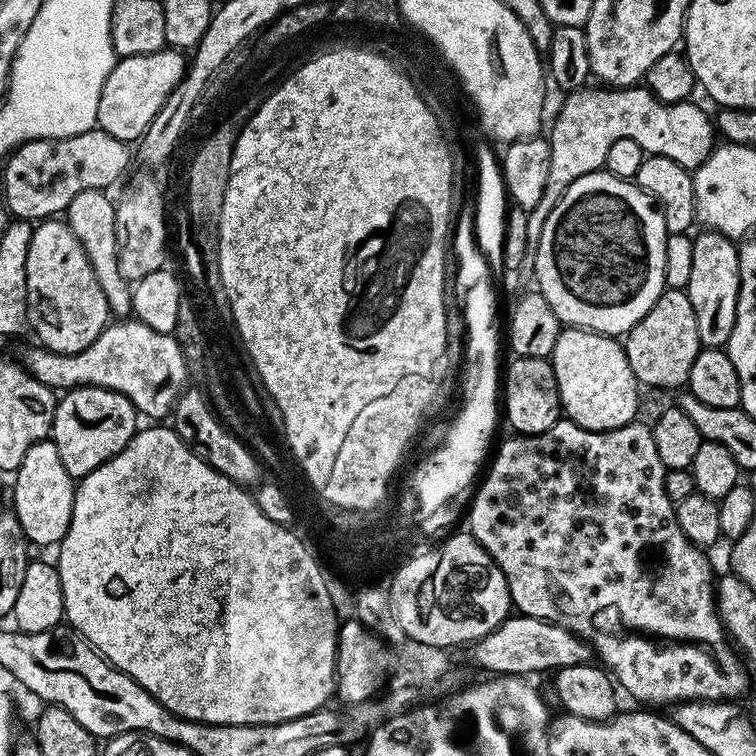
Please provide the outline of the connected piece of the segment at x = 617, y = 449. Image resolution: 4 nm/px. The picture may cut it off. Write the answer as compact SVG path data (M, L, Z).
M561 418L557 420L554 426L550 426L550 430L546 430L537 436L526 436L523 434L509 435L509 440L504 440L500 444L500 449L496 452L496 457L492 460L492 465L488 468L488 473L484 476L484 481L479 481L480 489L476 492L476 497L472 500L472 509L468 512L467 531L471 532L472 537L482 545L483 548L490 554L490 558L494 558L496 565L502 570L502 574L508 583L508 593L512 599L515 611L525 616L533 616L539 620L549 620L551 624L562 626L566 630L570 630L574 635L582 637L591 647L593 653L600 656L599 663L614 677L615 683L621 689L624 688L636 700L641 700L641 705L656 706L652 704L668 704L667 706L675 706L686 700L718 700L721 702L736 702L748 692L748 687L751 686L752 680L750 669L743 659L738 655L737 649L734 647L731 640L728 638L727 632L724 630L724 623L720 621L720 613L716 611L716 580L712 576L712 564L708 561L709 553L705 549L700 548L694 542L690 542L690 538L686 538L686 534L682 534L682 526L678 526L678 518L672 500L666 494L664 489L664 474L665 466L662 458L658 458L658 446L654 446L654 434L652 433L652 424L646 422L643 424L643 419L637 418L629 422L626 426L618 426L614 430L606 430L605 432L595 432L594 430L586 430L582 426L578 426L572 420Z

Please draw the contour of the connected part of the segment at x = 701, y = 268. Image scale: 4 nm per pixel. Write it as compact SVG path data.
M711 230L701 233L694 239L694 271L690 274L686 291L690 306L694 306L694 318L698 318L701 345L706 348L724 348L734 330L734 318L740 310L740 254L733 237Z

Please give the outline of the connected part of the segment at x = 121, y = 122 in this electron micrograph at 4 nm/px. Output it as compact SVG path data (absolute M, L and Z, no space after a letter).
M165 46L150 54L119 57L102 86L97 125L119 140L139 141L163 103L183 79L185 69L186 56L178 48Z

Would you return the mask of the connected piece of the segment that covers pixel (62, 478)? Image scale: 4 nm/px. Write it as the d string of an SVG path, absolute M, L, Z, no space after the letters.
M51 438L38 442L26 450L20 468L14 473L16 489L12 492L14 511L18 522L22 522L22 530L33 545L59 545L66 530L70 526L70 518L74 510L76 484L70 474L66 474L66 466L62 466L62 458L58 455L58 446L54 446Z

